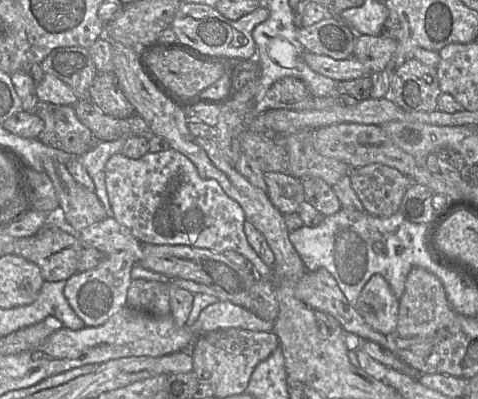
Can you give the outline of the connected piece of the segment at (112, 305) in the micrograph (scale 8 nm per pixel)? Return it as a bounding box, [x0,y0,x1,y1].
[63,217,150,327]

